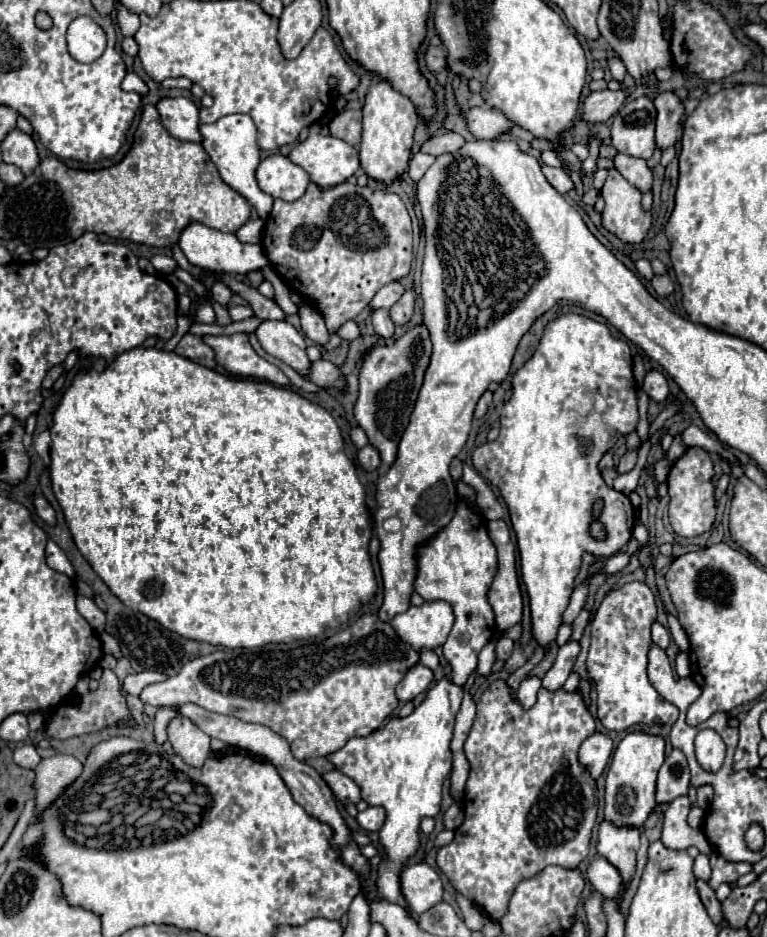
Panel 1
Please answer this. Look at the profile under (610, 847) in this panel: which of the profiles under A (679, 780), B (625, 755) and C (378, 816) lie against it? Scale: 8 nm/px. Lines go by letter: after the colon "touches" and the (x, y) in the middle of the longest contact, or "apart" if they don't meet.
A: apart
B: touches (619, 824)
C: apart

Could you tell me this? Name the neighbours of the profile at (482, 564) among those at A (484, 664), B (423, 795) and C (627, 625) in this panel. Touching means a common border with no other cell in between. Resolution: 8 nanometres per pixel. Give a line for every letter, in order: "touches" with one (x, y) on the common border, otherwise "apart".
A: touches (479, 653)
B: touches (455, 683)
C: apart

